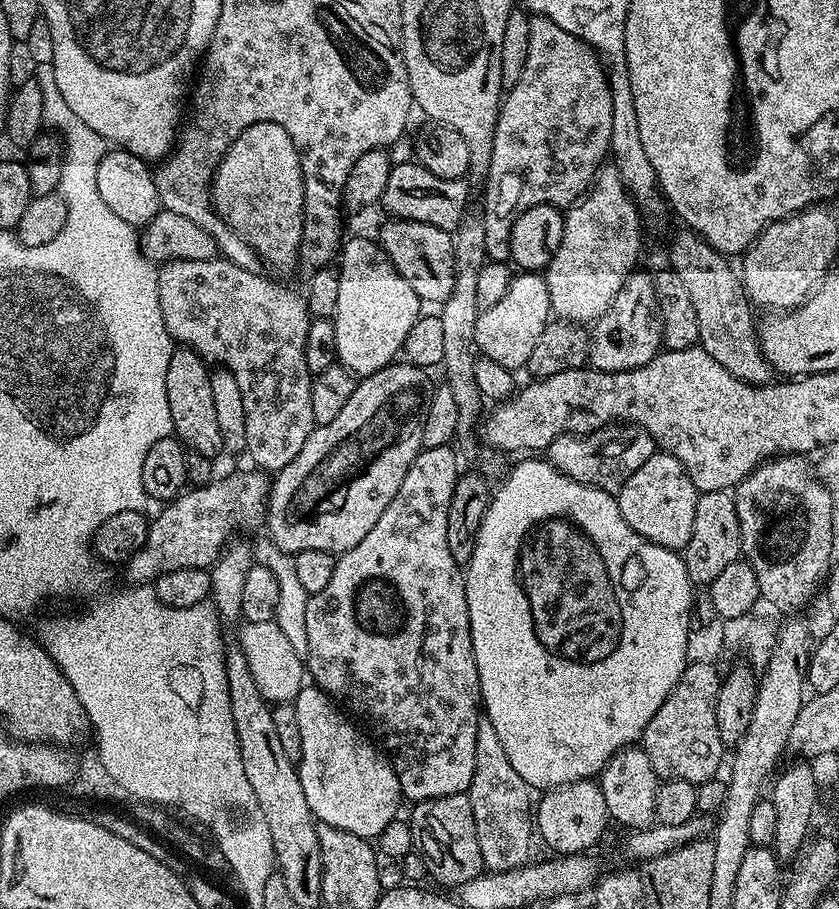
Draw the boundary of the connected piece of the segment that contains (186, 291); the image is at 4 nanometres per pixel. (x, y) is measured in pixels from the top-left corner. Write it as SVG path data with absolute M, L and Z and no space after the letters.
M223 258L206 262L166 260L159 265L156 277L162 322L166 322L173 341L192 348L209 365L225 368L238 380L242 406L246 406L246 452L252 455L253 465L268 474L290 466L316 424L314 410L310 410L313 374L306 366L306 330L313 319L307 299L284 284L267 280L260 272L242 270Z

